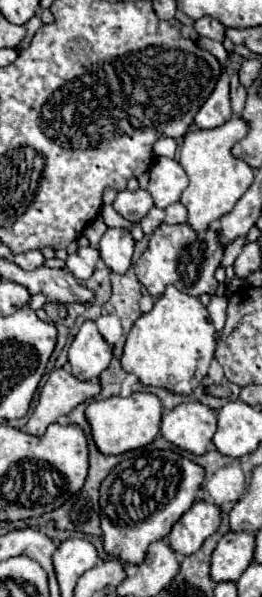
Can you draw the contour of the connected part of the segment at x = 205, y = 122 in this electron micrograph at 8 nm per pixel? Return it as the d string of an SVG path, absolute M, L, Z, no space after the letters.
M222 72L214 92L204 102L204 106L198 110L194 124L200 130L210 130L210 128L222 126L230 118L232 118L232 108L230 108L230 96L228 96L228 74Z

